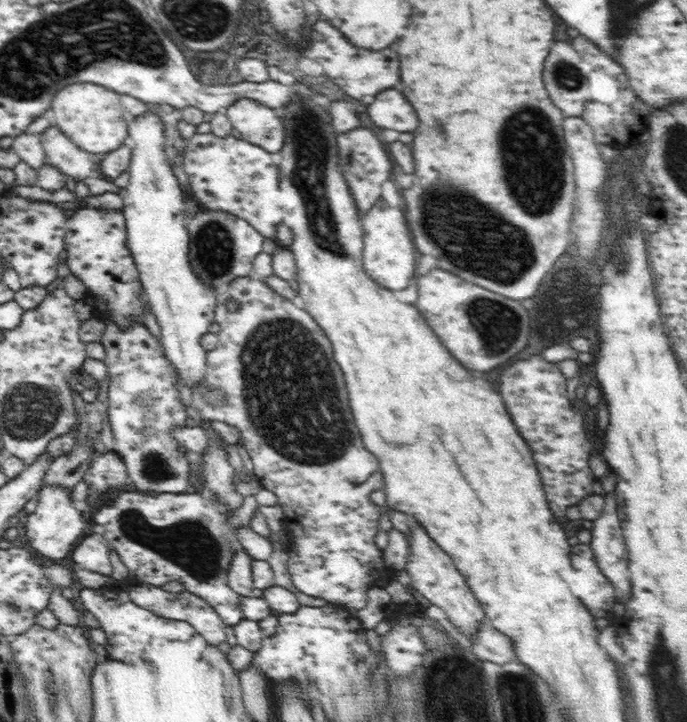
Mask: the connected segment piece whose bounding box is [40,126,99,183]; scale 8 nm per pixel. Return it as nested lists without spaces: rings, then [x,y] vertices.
[[[48,128],[40,134],[47,165],[57,168],[62,176],[78,183],[84,178],[96,178],[98,165],[92,162],[91,154],[76,147],[58,128]]]

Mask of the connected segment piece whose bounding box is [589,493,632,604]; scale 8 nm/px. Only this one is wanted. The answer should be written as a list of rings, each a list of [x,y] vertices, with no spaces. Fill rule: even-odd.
[[[605,493],[605,505],[600,518],[593,520],[591,542],[600,570],[613,584],[618,602],[630,600],[630,577],[628,576],[628,555],[625,540],[620,528],[620,519],[616,513],[614,493]]]

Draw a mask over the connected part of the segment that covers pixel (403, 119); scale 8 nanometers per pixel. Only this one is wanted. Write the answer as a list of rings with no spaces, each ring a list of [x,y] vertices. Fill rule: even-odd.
[[[384,90],[380,92],[374,102],[368,106],[370,120],[388,130],[398,132],[414,132],[418,126],[418,118],[414,108],[398,90]]]

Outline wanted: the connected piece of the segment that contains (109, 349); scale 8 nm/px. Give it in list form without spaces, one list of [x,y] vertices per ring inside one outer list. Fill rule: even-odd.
[[[98,299],[94,308],[106,324],[101,343],[106,351],[107,420],[114,435],[113,451],[122,459],[129,482],[138,492],[180,494],[190,484],[190,464],[172,434],[174,428],[186,426],[186,407],[178,391],[178,371],[170,363],[158,341],[142,322],[120,327],[110,319],[110,307]]]

